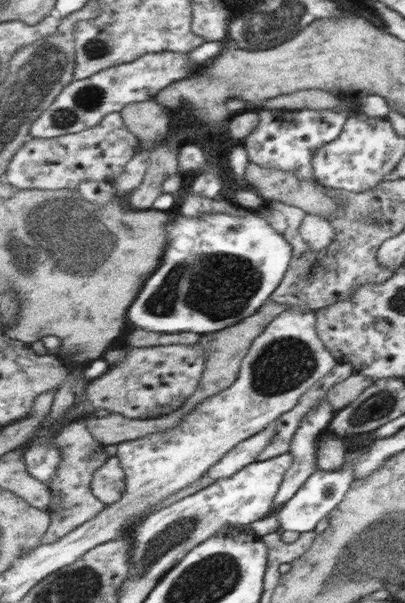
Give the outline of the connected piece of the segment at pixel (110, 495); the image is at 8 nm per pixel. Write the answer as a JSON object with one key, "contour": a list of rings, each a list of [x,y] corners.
{"contour":[[[116,455],[110,458],[107,464],[97,470],[92,484],[95,497],[106,505],[119,502],[128,488],[126,471],[122,466],[121,458]]]}

